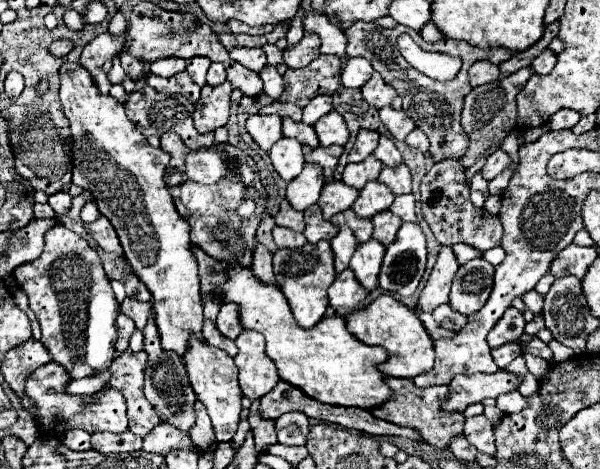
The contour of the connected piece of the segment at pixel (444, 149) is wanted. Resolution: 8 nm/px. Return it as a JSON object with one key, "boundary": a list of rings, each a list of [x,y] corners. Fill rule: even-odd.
{"boundary":[[[356,22],[354,26],[350,26],[346,32],[348,36],[348,56],[362,56],[366,60],[370,60],[370,64],[374,66],[376,72],[382,74],[382,78],[402,96],[402,108],[404,112],[414,120],[414,124],[418,128],[422,128],[430,140],[430,156],[434,162],[440,162],[440,160],[446,160],[446,158],[462,158],[466,148],[468,148],[468,136],[464,134],[462,126],[460,126],[460,112],[462,112],[462,102],[464,102],[464,96],[472,90],[470,82],[468,82],[468,68],[476,62],[476,60],[488,60],[492,64],[500,64],[502,60],[508,60],[512,56],[510,50],[506,48],[488,48],[488,50],[482,50],[482,48],[476,48],[476,46],[470,46],[468,42],[458,42],[458,40],[438,40],[434,44],[426,44],[420,34],[412,28],[404,28],[400,24],[396,24],[394,28],[380,28],[378,24],[374,22]],[[402,32],[408,32],[410,36],[414,36],[414,40],[424,48],[424,50],[436,50],[436,52],[444,52],[444,54],[454,54],[454,56],[460,56],[464,60],[462,64],[462,70],[460,74],[450,80],[450,82],[436,82],[432,78],[426,78],[422,72],[414,70],[404,58],[402,54],[398,52],[396,48],[396,38],[402,34]]]}

